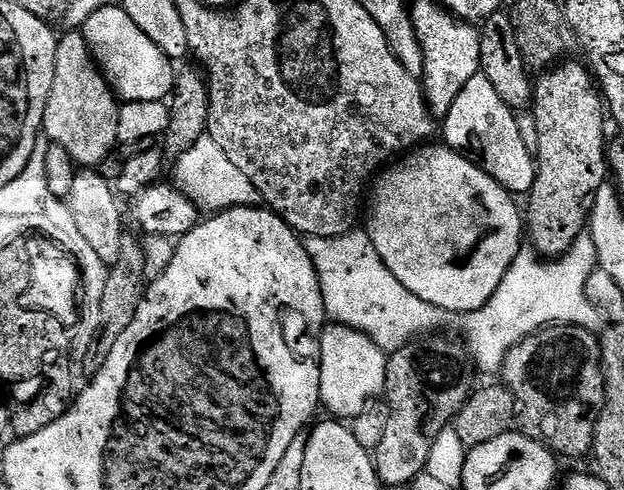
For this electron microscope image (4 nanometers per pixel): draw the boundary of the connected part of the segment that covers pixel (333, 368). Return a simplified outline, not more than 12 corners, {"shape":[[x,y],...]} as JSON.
{"shape":[[330,323],[316,341],[320,405],[352,419],[386,392],[387,354]]}

